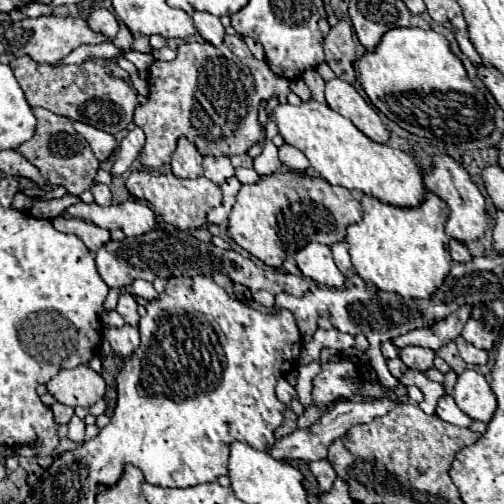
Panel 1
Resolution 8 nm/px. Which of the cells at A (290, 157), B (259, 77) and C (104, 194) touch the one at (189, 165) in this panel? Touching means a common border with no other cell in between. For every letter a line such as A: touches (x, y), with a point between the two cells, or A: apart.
A: apart
B: touches (190, 142)
C: apart

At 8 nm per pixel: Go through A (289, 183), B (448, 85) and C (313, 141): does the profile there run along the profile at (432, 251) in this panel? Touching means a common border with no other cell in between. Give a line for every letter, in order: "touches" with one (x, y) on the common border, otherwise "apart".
A: touches (357, 222)
B: apart
C: touches (393, 204)

